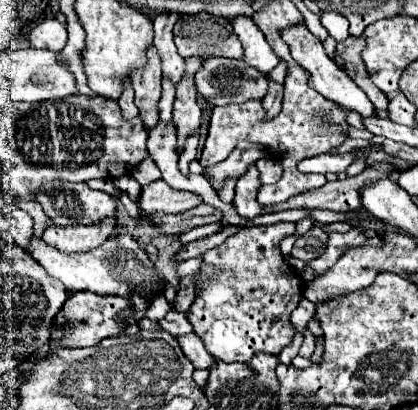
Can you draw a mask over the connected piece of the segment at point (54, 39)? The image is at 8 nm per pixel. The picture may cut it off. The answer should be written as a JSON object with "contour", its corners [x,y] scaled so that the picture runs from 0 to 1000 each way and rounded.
{"contour":[[[112,44],[74,73],[69,102],[84,117],[108,117],[108,122],[122,122],[122,127],[141,127],[160,102],[160,73],[136,44]]]}

